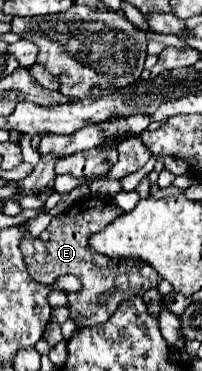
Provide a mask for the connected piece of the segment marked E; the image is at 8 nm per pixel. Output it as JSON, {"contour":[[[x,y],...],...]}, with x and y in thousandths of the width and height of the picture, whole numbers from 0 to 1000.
{"contour":[[[446,528],[406,544],[376,544],[337,571],[257,588],[257,598],[238,604],[238,652],[158,636],[129,604],[109,604],[119,642],[99,652],[99,674],[119,685],[139,739],[178,760],[248,765],[297,739],[376,739],[406,755],[406,782],[347,792],[347,841],[386,879],[455,884],[515,873],[574,841],[594,814],[653,798],[703,798],[723,782],[772,776],[792,760],[782,733],[762,733],[762,722],[743,722],[703,701],[554,701],[436,668],[436,636],[465,625],[465,615],[525,615],[594,577],[604,566],[554,539]]]}

